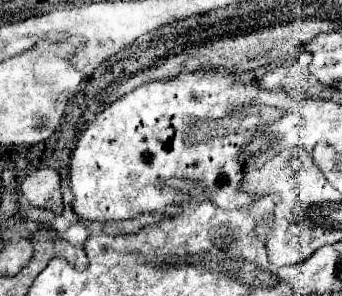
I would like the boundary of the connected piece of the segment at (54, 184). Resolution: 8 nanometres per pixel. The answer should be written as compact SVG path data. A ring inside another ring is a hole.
M37 169L33 171L23 183L21 193L29 201L29 205L39 209L49 209L55 215L63 211L61 201L61 187L59 187L59 173L55 169Z

